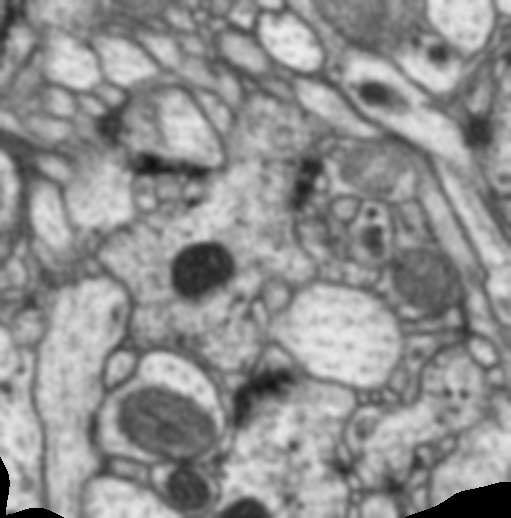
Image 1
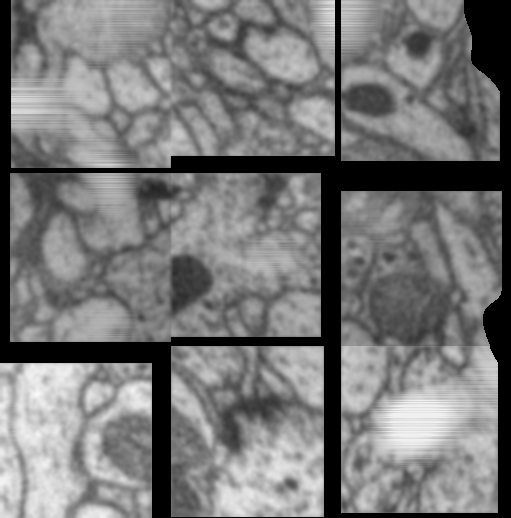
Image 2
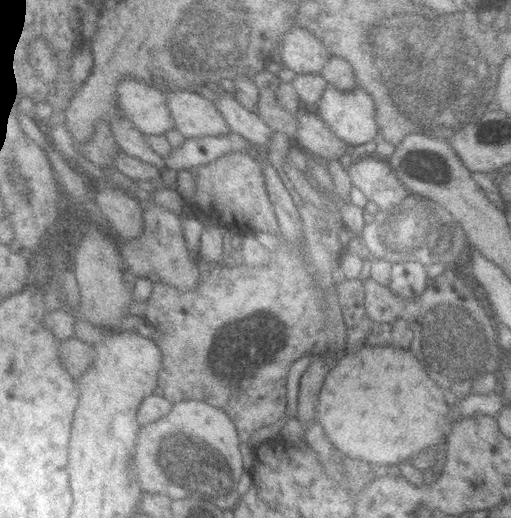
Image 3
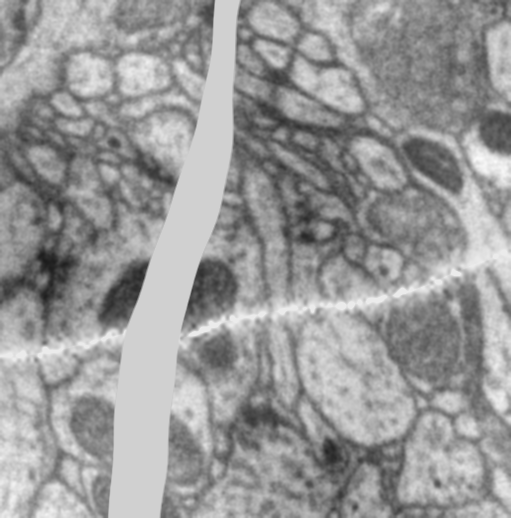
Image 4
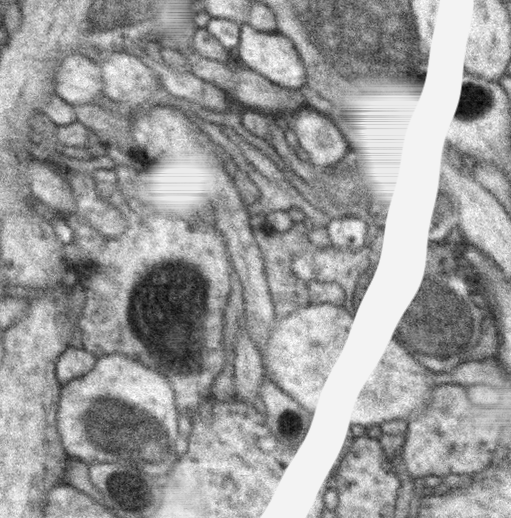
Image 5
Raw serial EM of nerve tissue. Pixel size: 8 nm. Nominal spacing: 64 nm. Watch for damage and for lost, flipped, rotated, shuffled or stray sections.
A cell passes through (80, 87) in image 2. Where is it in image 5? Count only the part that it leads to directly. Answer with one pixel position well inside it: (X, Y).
(83, 82)

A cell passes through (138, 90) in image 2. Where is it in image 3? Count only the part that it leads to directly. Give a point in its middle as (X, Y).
(196, 114)

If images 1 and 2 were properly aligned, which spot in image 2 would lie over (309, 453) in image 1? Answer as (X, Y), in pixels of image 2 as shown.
(307, 494)

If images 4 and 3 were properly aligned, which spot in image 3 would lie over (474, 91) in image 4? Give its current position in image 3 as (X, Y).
(481, 109)

